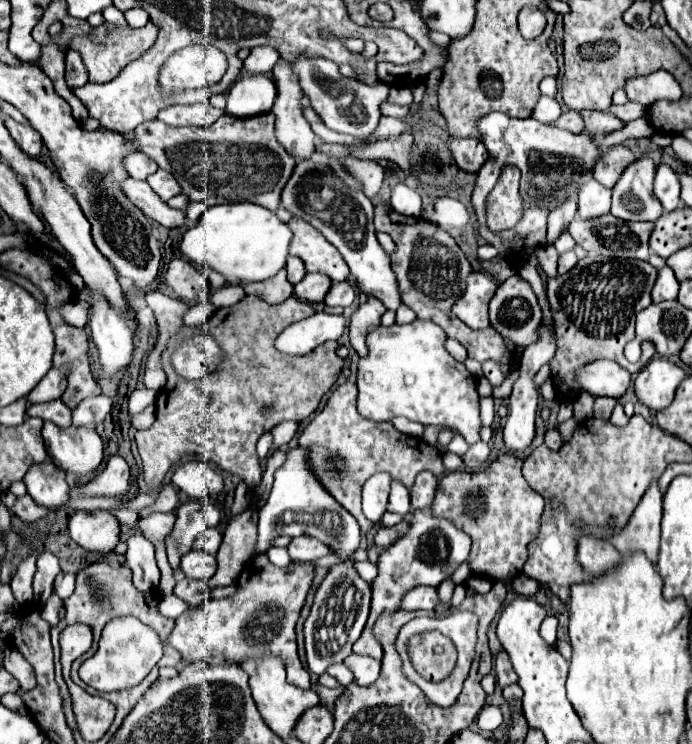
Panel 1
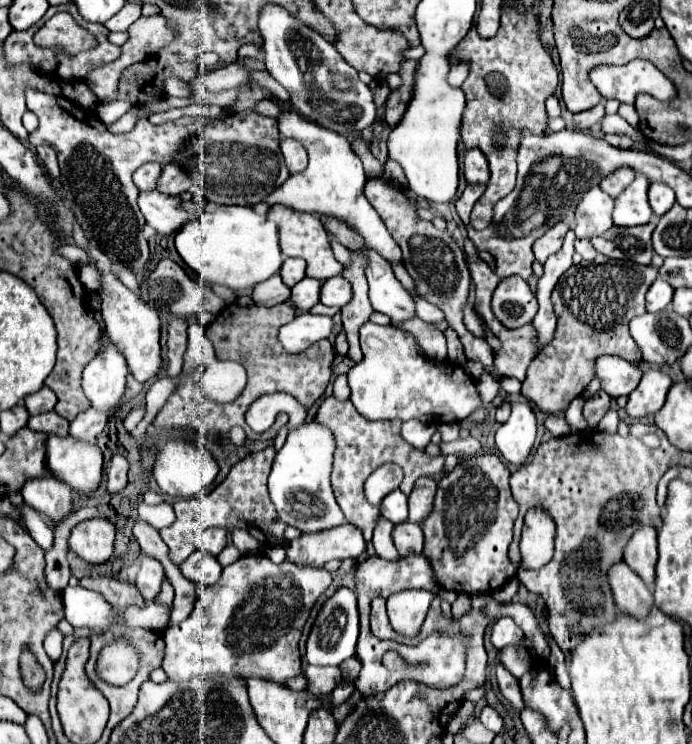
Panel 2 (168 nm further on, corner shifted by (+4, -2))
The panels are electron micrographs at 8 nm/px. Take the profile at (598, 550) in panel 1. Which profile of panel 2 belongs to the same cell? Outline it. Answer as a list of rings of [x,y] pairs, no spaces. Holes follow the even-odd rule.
[[[624,560],[608,568],[608,584],[618,610],[624,610],[626,614],[636,614],[636,618],[642,618],[648,612],[648,606],[654,602],[652,592]]]

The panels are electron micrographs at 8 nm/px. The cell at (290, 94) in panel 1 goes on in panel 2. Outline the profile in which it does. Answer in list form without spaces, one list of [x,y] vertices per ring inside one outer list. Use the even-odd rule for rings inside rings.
[[[282,138],[280,140],[280,150],[284,154],[284,160],[286,160],[286,166],[292,174],[300,172],[306,168],[308,164],[308,152],[304,150],[302,142],[296,142],[294,138]]]

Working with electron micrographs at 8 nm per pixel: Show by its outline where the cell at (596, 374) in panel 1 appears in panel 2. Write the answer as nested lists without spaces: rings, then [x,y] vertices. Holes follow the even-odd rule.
[[[600,356],[594,370],[600,380],[600,388],[612,398],[628,396],[642,378],[642,370],[636,364],[624,362],[616,356]]]

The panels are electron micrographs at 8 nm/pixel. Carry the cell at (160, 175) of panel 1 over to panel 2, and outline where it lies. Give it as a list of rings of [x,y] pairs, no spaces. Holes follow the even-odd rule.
[[[166,164],[162,168],[162,174],[158,178],[158,186],[156,190],[158,192],[164,192],[168,196],[178,196],[186,190],[190,190],[192,182],[188,182],[188,176],[178,168],[178,166],[172,166],[172,164]]]

